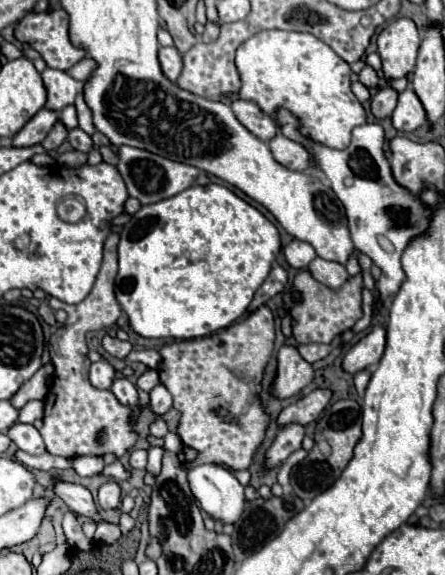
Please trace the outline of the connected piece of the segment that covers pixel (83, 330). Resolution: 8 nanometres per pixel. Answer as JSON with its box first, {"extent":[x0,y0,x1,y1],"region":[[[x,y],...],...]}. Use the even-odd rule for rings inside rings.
{"extent":[41,232,139,458],"region":[[[111,232],[105,240],[103,264],[97,274],[95,286],[83,302],[71,306],[71,304],[63,304],[61,300],[49,298],[51,308],[63,308],[69,314],[67,322],[51,336],[51,344],[49,344],[51,362],[55,366],[55,380],[45,398],[45,418],[43,418],[41,436],[45,440],[47,452],[55,456],[65,456],[65,458],[105,456],[109,452],[121,458],[125,452],[129,452],[129,442],[137,442],[139,438],[139,434],[131,424],[133,408],[119,404],[113,392],[91,386],[87,378],[89,366],[85,366],[85,362],[89,362],[85,334],[93,328],[109,328],[121,316],[121,306],[115,298],[117,242],[119,242],[119,234]],[[99,432],[105,432],[105,438],[101,438],[101,442],[97,440]]]}

